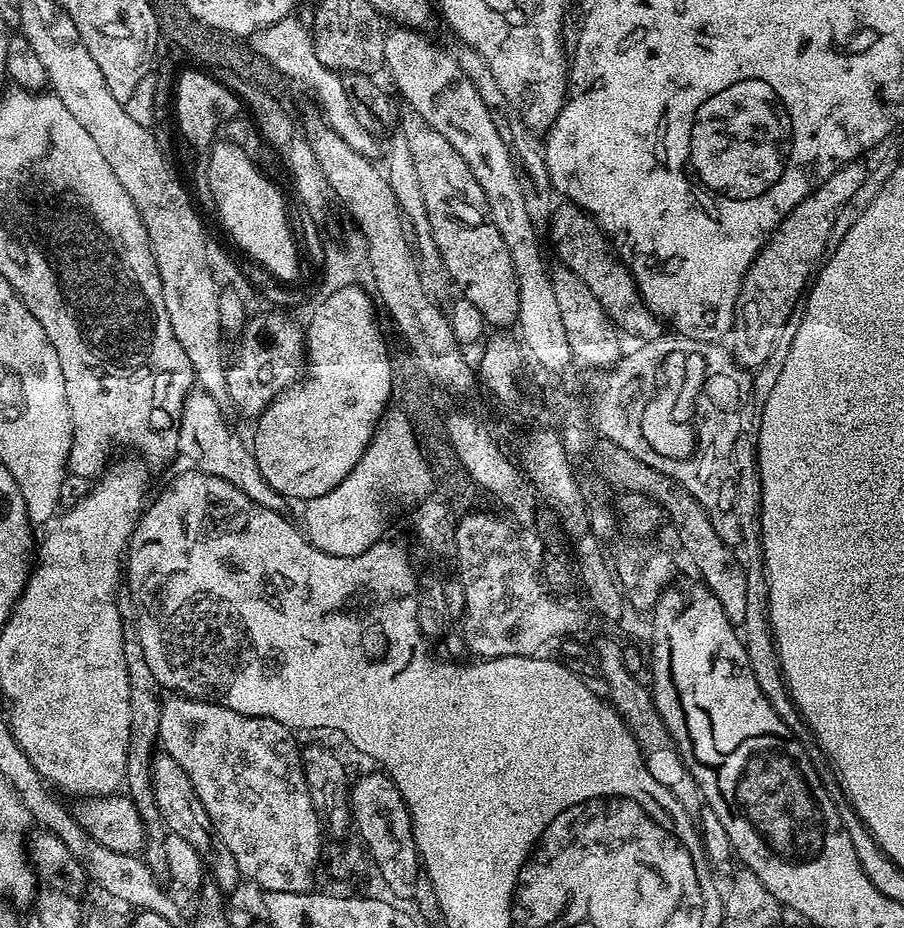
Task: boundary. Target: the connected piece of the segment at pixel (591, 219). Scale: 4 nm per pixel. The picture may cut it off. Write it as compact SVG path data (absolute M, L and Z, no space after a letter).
M560 202L552 212L552 224L547 239L552 239L552 248L561 265L569 268L590 288L594 297L601 303L612 323L621 333L635 337L657 337L662 332L662 322L648 308L640 293L640 286L633 278L629 265L616 265L609 256L604 242L607 239L601 231L595 216L588 215L583 207L571 202Z

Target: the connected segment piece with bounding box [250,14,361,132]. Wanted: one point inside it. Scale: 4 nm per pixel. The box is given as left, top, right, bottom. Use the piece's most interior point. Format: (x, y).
(286, 44)

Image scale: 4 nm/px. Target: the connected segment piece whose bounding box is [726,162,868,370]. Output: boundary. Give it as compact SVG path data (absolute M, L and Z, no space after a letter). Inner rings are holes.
M853 162L830 174L830 178L811 189L808 196L790 210L788 217L772 231L772 235L764 241L764 247L752 259L752 265L740 282L740 293L732 314L732 329L726 337L727 343L732 343L730 351L733 358L743 368L759 369L759 364L771 358L792 311L794 316L814 273L825 259L826 241L834 230L838 210L854 198L862 180L867 178L867 172L863 163Z

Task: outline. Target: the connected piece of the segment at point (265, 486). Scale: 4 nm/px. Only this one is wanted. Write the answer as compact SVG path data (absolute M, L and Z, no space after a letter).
M193 390L189 392L182 406L180 427L178 428L178 452L189 460L191 467L198 472L205 472L214 478L222 478L230 482L246 498L258 502L258 506L269 508L275 512L284 512L286 506L285 496L278 494L258 468L251 447L240 441L240 436L228 425L229 417L220 409L218 402L209 392Z

